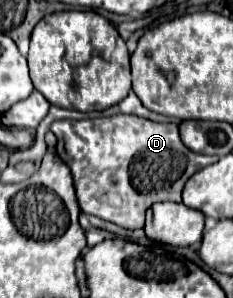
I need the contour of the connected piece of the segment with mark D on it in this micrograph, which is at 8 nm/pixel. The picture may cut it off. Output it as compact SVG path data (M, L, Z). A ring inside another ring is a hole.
M116 114L110 118L56 120L52 122L50 130L58 138L56 150L64 162L66 162L66 152L68 152L68 168L74 178L74 188L76 188L76 196L78 196L82 212L110 220L122 228L142 228L146 210L154 202L164 202L164 200L182 202L182 188L186 180L200 168L216 162L216 156L190 152L182 144L178 136L178 124L174 122L152 122L152 120L138 118L138 116Z

